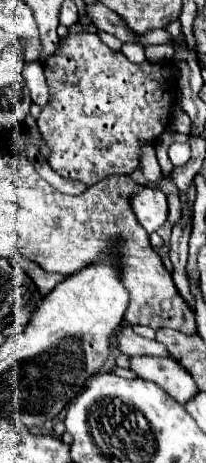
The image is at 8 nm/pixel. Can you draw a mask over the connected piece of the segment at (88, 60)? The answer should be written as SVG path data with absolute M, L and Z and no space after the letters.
M82 31L68 33L58 51L48 57L44 69L52 101L42 109L36 123L50 149L46 157L48 165L66 179L82 181L90 187L112 173L130 175L140 163L140 147L156 141L168 127L172 109L176 105L176 71L172 63L144 61L136 65L120 51L112 51L108 45L104 45L96 33Z

